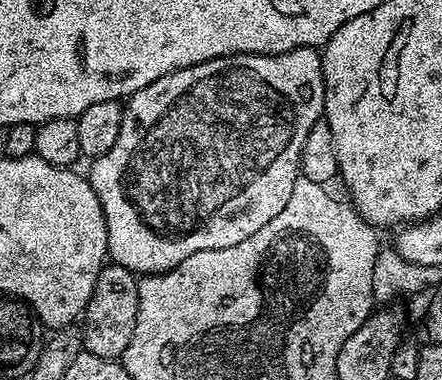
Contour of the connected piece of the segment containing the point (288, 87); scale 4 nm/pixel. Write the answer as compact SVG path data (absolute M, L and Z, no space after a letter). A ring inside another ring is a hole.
M304 46L298 50L292 50L286 54L231 54L228 58L212 58L206 62L200 62L194 66L188 66L182 70L172 70L167 76L163 76L159 80L155 80L151 84L147 84L147 88L136 90L130 94L123 106L123 120L119 128L119 136L115 140L115 144L111 144L111 148L107 152L103 152L103 156L92 159L90 170L87 170L87 177L91 188L95 192L95 196L99 196L99 204L103 208L103 216L107 220L107 244L109 245L109 258L114 263L128 270L132 270L138 276L148 276L150 274L163 274L166 270L175 268L183 260L187 260L187 256L195 256L195 252L207 252L215 248L231 248L235 244L239 244L243 240L247 240L247 236L255 236L255 232L259 232L259 228L263 228L263 224L267 224L267 220L275 220L275 216L279 216L279 212L283 212L283 208L287 208L287 200L291 200L291 192L295 188L299 171L301 169L301 153L303 152L304 141L307 140L307 134L316 121L323 118L325 113L325 81L323 80L323 68L321 67L321 54L314 47ZM257 94L273 94L273 102L269 102L269 110L265 110L265 102L261 102L261 98L257 98ZM257 114L269 114L269 118L265 118L265 122L269 122L269 134L257 134L257 130L261 130L261 118L257 118Z

